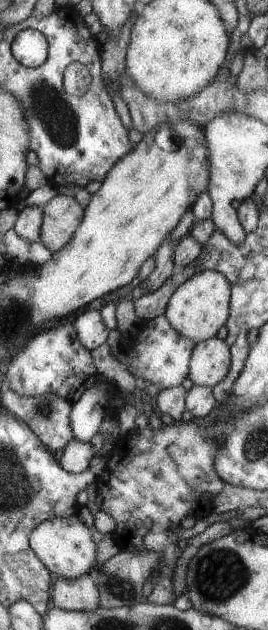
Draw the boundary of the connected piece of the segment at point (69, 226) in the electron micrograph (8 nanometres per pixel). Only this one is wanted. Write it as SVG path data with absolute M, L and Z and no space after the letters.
M55 195L42 206L39 240L50 251L62 248L82 220L83 209L72 197Z

